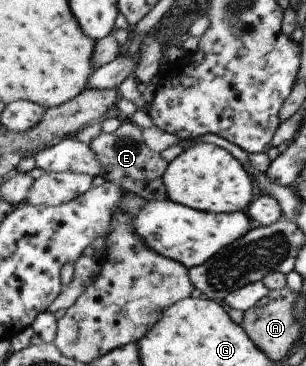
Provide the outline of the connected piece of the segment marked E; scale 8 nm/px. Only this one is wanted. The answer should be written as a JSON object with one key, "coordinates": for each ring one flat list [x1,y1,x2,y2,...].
{"coordinates":[[124,119,119,128,111,134,100,133,90,145,103,163,102,176,106,181,121,184,128,190,144,196,150,202,164,201,169,198,164,174,167,173,171,162,160,152,152,151,146,146,142,140,141,127,130,119]]}

